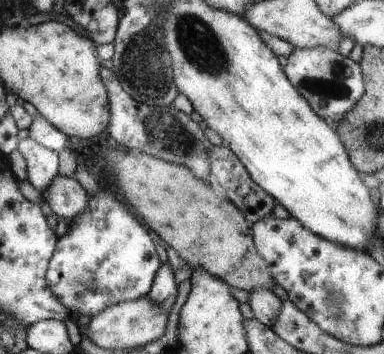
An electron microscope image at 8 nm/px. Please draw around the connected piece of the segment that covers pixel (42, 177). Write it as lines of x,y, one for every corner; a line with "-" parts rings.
30,137
20,140
17,149
26,161
27,180
40,193
44,193
59,174
58,152
40,145

